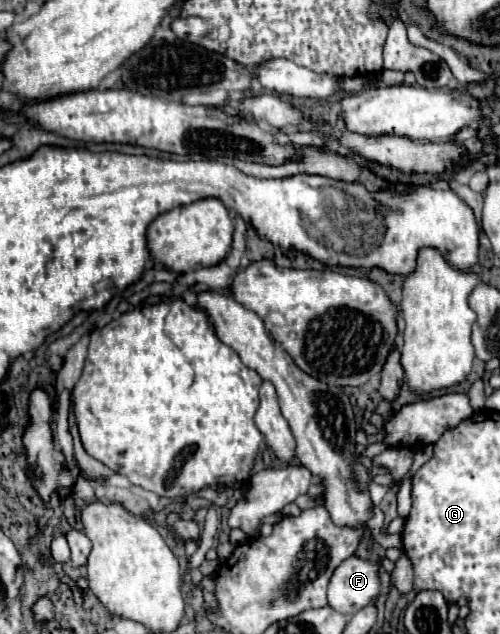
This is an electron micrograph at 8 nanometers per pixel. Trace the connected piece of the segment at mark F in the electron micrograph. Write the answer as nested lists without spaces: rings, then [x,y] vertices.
[[[350,556],[334,570],[330,578],[328,604],[346,616],[352,616],[374,602],[380,590],[380,562]]]

